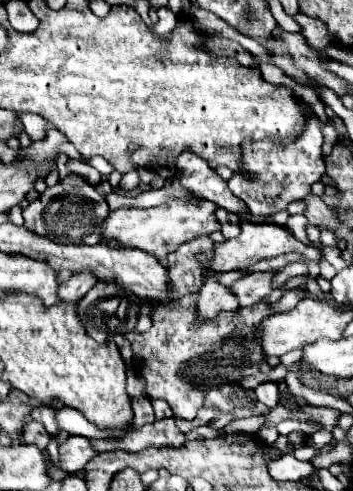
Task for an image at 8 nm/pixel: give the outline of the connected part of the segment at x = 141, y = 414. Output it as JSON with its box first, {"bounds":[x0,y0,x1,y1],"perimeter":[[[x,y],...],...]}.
{"bounds":[131,398,155,430],"perimeter":[[[133,398],[133,410],[135,410],[135,424],[131,430],[137,430],[141,428],[143,424],[149,424],[155,420],[153,416],[153,406],[149,402],[149,398]]]}

